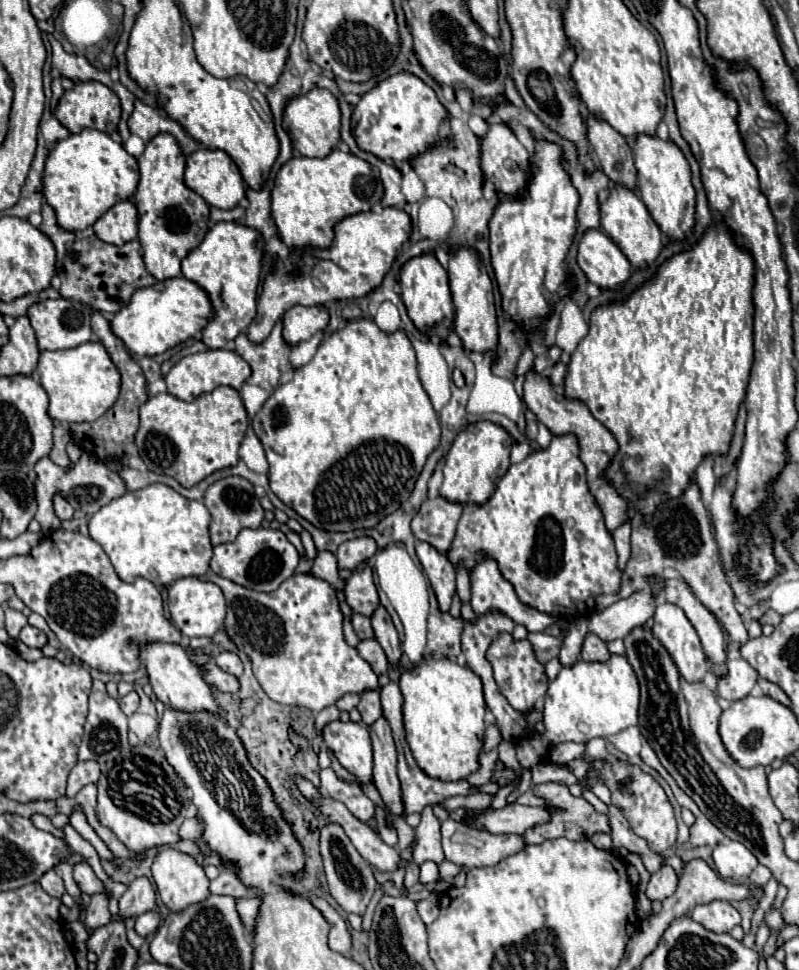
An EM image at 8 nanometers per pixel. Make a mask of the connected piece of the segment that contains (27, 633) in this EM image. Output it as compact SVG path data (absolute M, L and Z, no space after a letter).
M27 624L27 626L21 630L19 640L25 642L27 646L31 646L31 648L43 648L43 646L47 644L47 634L45 634L43 630Z

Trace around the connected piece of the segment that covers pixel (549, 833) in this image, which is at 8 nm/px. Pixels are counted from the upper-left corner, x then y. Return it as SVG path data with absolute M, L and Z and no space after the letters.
M551 782L551 784L535 784L535 790L533 790L533 792L535 792L537 796L545 798L553 808L559 808L561 812L551 814L551 822L549 822L549 824L535 826L535 828L527 830L527 832L523 834L523 838L525 838L527 844L541 844L541 842L545 842L545 840L553 840L553 838L587 840L587 838L591 838L595 832L609 832L609 830L607 830L607 816L595 812L595 808L593 808L587 800L583 800L583 798L573 798L567 786L557 784L557 782Z

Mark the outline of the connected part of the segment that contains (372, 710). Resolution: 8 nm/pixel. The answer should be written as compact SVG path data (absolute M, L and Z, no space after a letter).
M375 688L375 690L363 690L359 696L361 696L361 700L359 700L359 704L357 704L357 710L359 710L363 722L365 722L365 724L375 722L375 718L379 718L379 714L381 714L379 688Z

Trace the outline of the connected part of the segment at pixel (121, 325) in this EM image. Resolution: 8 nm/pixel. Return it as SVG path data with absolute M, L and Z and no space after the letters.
M175 276L135 290L129 304L111 318L111 330L131 354L155 356L199 334L207 324L207 318L211 318L207 294L203 294L195 282L183 276Z

